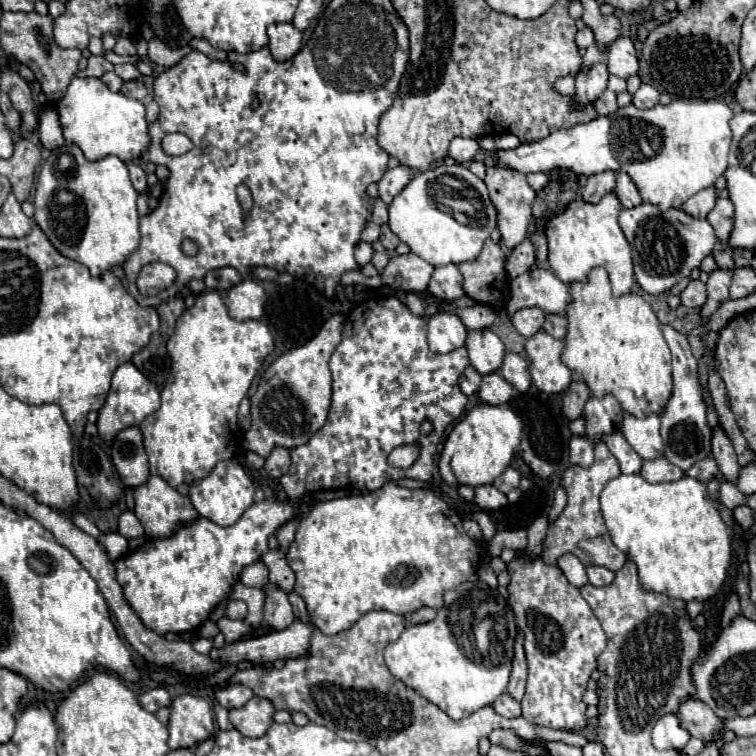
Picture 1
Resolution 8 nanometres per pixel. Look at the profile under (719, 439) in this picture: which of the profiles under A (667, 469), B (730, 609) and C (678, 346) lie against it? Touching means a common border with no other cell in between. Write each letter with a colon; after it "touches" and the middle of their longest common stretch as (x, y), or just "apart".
A: apart
B: apart
C: touches (710, 441)

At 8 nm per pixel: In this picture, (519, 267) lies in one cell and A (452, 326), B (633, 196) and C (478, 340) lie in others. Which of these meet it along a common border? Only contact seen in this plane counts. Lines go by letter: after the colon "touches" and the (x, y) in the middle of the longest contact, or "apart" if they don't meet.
A: apart
B: apart
C: apart

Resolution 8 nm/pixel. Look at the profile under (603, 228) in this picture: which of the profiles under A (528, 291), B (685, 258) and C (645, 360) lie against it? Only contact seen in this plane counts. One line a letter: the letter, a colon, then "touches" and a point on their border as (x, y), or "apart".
A: touches (556, 276)
B: touches (629, 245)
C: touches (608, 279)

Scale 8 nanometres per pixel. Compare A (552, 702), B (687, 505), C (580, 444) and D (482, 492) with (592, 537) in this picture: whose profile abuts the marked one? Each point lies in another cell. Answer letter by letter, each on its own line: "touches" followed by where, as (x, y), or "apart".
A: touches (547, 563)
B: touches (603, 518)
C: touches (591, 463)
D: apart

